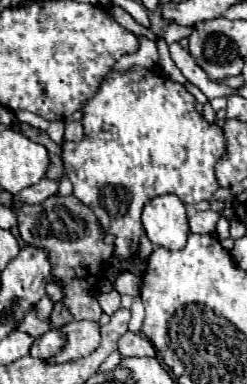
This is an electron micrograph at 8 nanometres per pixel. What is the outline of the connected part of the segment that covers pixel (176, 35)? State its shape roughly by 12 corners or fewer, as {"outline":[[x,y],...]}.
{"outline":[[167,24],[165,40],[189,38],[189,26]]}

